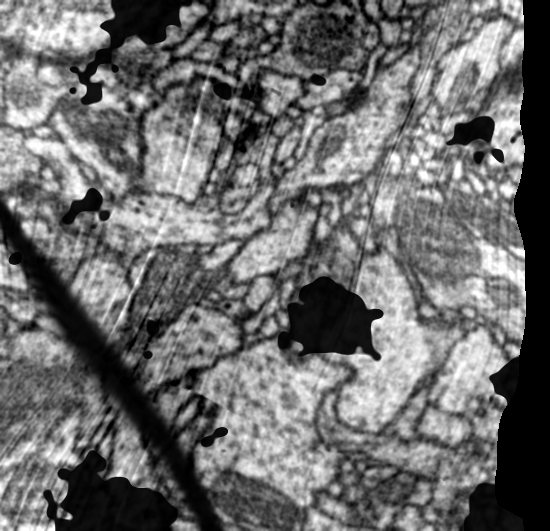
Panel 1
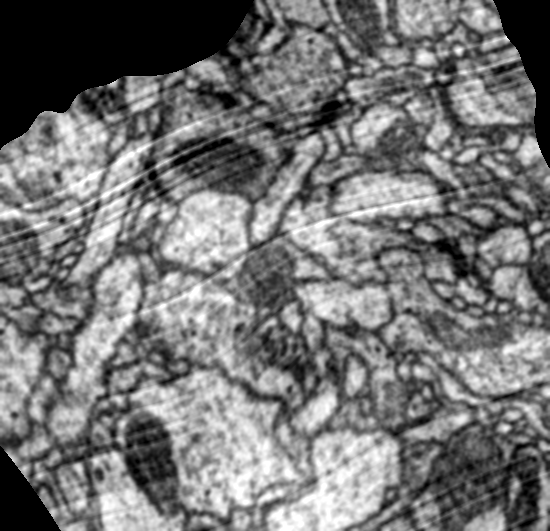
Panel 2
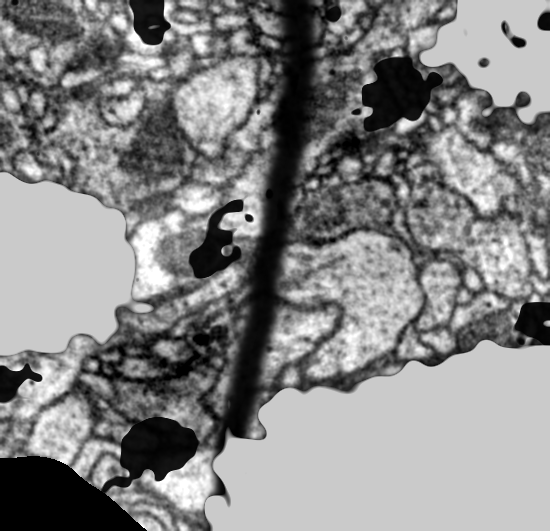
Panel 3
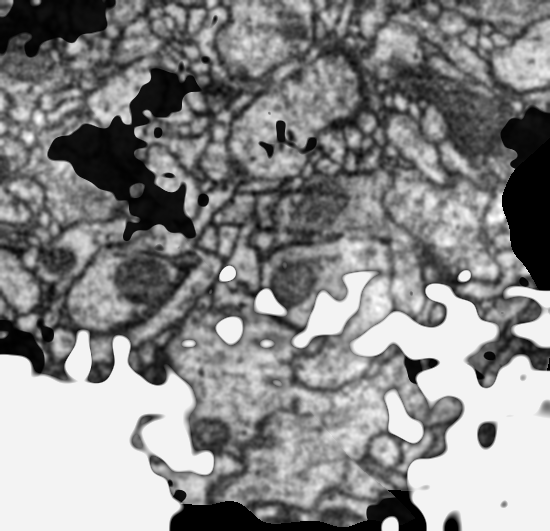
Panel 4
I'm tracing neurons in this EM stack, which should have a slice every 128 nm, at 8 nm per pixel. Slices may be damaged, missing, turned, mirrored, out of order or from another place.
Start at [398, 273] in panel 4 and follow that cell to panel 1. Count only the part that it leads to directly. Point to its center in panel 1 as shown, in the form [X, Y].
[471, 381]

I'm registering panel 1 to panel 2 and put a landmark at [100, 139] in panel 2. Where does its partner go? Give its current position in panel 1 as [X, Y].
[51, 333]

